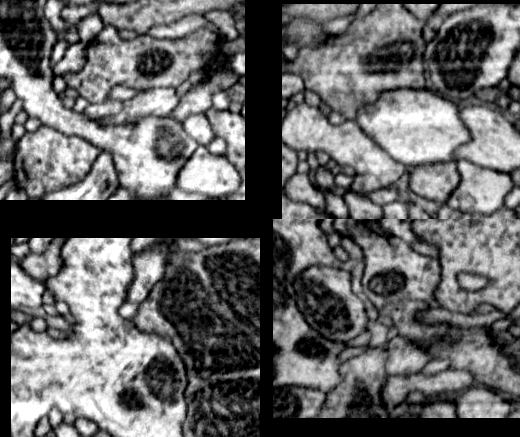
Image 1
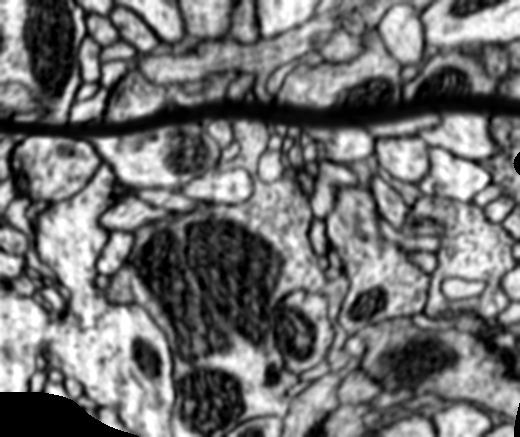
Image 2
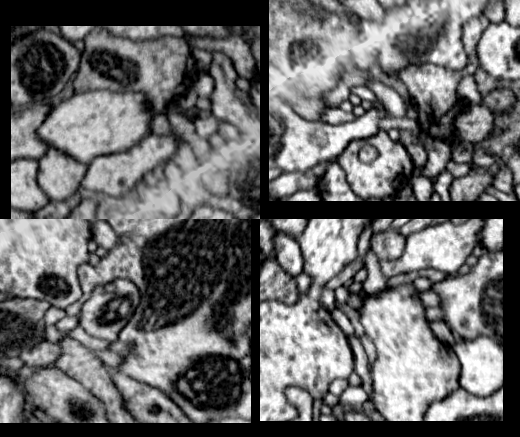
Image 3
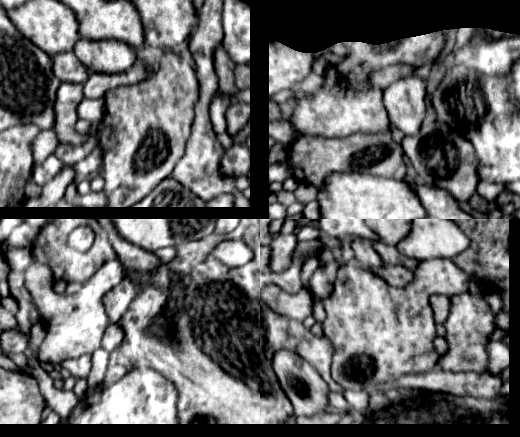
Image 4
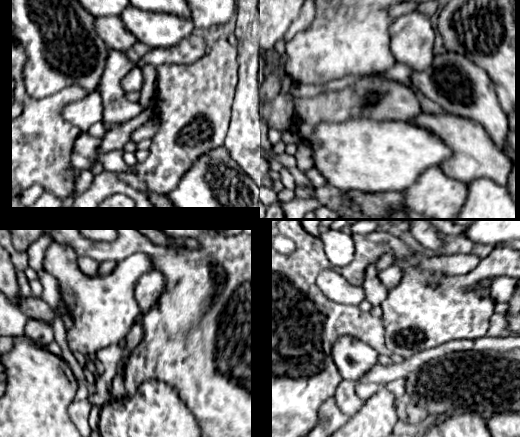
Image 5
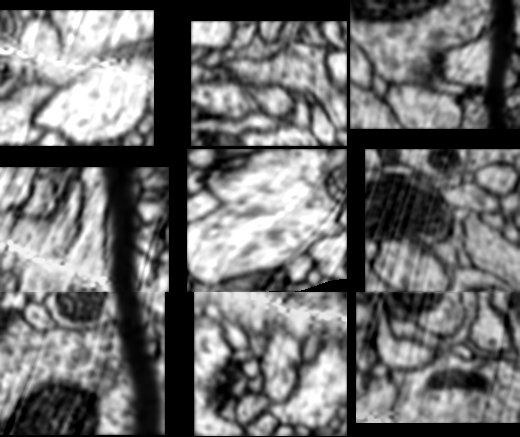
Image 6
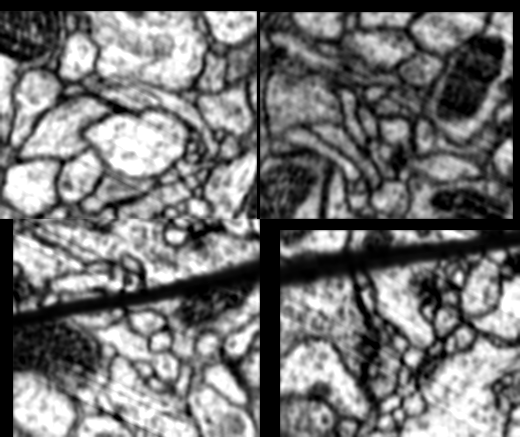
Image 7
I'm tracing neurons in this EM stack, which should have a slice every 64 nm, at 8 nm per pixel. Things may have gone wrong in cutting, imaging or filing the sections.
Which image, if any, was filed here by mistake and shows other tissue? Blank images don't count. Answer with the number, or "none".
none

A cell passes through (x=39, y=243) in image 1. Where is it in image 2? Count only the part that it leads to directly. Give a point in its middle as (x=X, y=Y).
(x=16, y=215)

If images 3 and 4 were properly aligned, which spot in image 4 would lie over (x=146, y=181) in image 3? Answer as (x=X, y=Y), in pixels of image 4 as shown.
(x=311, y=223)

